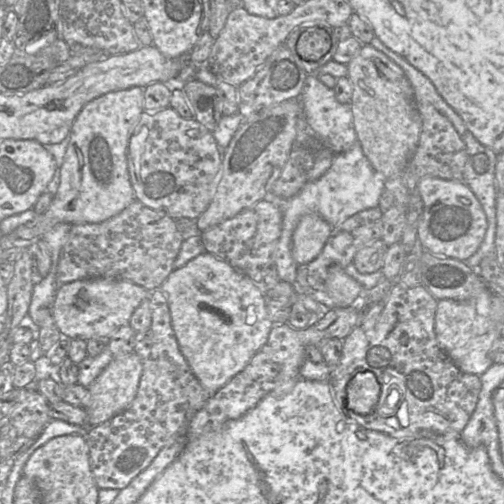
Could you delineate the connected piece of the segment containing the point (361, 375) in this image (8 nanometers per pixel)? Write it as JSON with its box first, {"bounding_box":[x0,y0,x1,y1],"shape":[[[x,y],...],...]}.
{"bounding_box":[347,371,381,415],"shape":[[[371,371],[359,372],[347,386],[348,407],[360,415],[369,415],[375,409],[381,386]]]}

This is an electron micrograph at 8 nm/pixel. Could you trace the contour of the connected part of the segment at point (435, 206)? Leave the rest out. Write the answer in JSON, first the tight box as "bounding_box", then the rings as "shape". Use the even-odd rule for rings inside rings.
{"bounding_box":[417,177,487,261],"shape":[[[423,177],[417,185],[423,211],[419,218],[419,245],[439,257],[465,261],[481,245],[487,230],[487,219],[472,190],[463,182],[436,177]]]}

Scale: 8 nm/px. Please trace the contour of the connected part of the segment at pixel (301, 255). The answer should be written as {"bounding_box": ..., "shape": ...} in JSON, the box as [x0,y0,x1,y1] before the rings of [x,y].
{"bounding_box":[292,216,333,265],"shape":[[[302,216],[292,235],[292,255],[298,265],[308,264],[322,251],[333,227],[321,216]]]}

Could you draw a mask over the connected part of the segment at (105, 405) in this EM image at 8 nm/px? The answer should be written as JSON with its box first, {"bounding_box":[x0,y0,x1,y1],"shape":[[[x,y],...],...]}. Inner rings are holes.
{"bounding_box":[85,353,143,427],"shape":[[[135,353],[113,357],[112,361],[101,371],[87,387],[88,405],[85,411],[88,416],[88,427],[94,427],[129,407],[134,400],[143,369],[143,360]]]}

